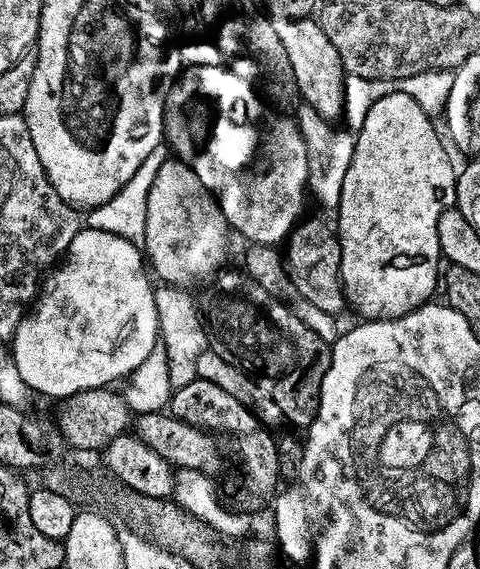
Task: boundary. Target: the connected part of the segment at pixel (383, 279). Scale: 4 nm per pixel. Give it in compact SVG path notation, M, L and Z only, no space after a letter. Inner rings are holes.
M395 91L394 93L390 93L389 95L383 95L382 97L378 97L378 101L374 101L374 105L370 105L370 113L366 113L366 121L362 121L362 129L358 132L355 132L356 144L354 145L354 157L350 157L350 169L346 169L346 177L342 180L342 197L340 198L340 210L335 212L334 219L336 219L336 223L334 222L334 230L340 241L340 248L342 249L342 265L340 266L340 276L342 277L342 281L344 282L344 298L346 300L347 306L349 308L352 307L354 310L360 314L359 318L364 321L371 321L374 319L397 319L398 317L402 317L406 313L410 313L414 309L418 309L422 306L422 304L429 302L433 298L432 295L437 294L438 291L438 280L442 275L442 256L440 254L440 246L438 245L438 219L440 215L445 211L446 205L452 205L456 202L456 177L458 174L458 167L455 167L452 164L452 159L448 156L449 148L446 146L445 140L442 138L440 140L440 135L436 132L436 127L434 124L433 116L427 115L422 109L422 105L418 105L418 101L414 101L414 97L406 97L406 93L402 93L401 91Z

